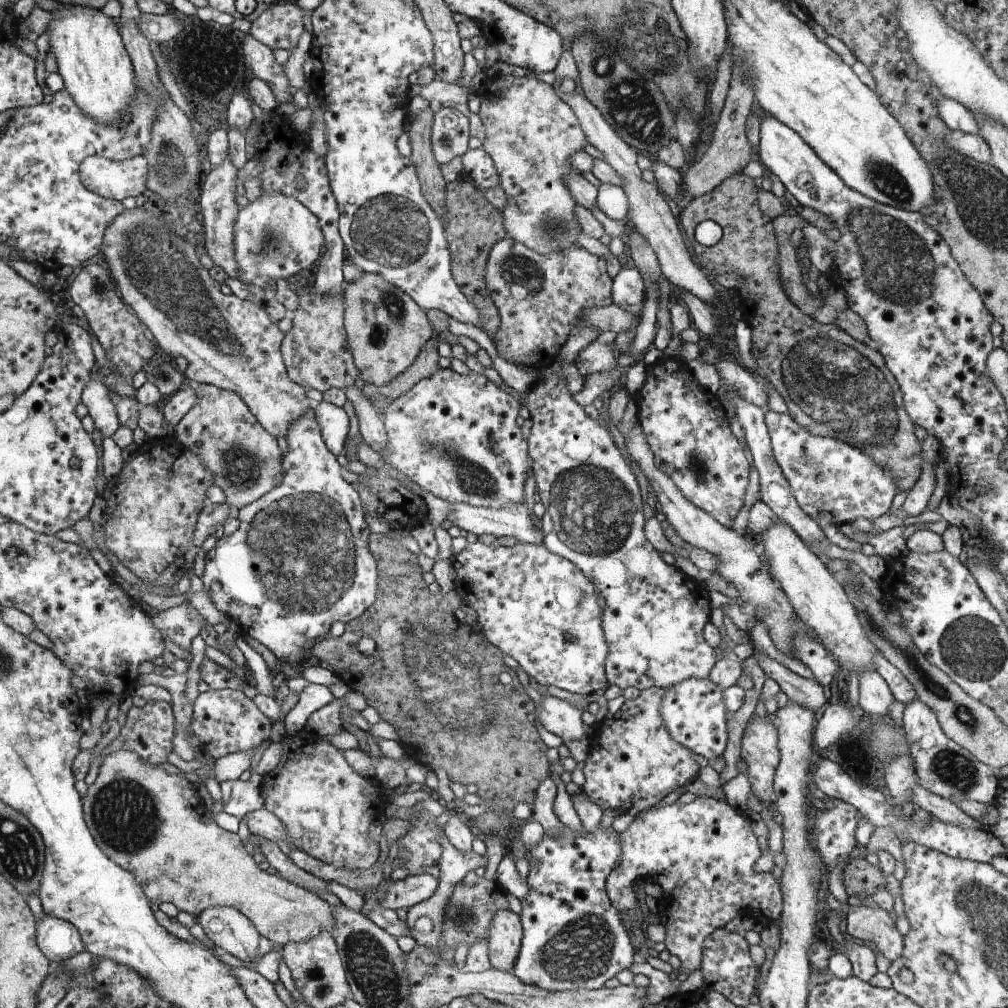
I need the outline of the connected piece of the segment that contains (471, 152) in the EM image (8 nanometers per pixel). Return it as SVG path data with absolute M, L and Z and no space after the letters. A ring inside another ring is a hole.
M483 148L468 149L462 156L464 175L474 178L482 190L500 185L499 174L493 157Z

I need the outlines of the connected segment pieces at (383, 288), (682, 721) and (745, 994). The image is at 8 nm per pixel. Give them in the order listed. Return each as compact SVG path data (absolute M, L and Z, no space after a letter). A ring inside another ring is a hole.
M364 273L359 279L344 285L345 331L348 334L348 344L353 353L353 361L360 371L360 377L366 385L381 387L387 385L412 366L422 347L432 336L432 326L426 318L426 312L410 295L402 289L387 283L380 275Z
M689 678L672 688L665 689L665 696L661 702L661 715L665 727L674 739L701 754L708 760L724 758L724 750L728 744L726 732L726 707L722 700L722 689L709 678L706 680Z
M724 927L714 930L704 944L704 960L700 968L703 974L703 986L722 993L738 1006L746 1007L750 1004L750 996L754 994L754 989L760 986L756 983L759 978L759 968L752 960L749 950L746 937L740 933L726 931Z

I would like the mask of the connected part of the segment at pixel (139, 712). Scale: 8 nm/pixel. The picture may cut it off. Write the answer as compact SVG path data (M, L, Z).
M148 699L142 707L135 705L127 713L127 721L121 726L119 736L114 742L120 742L120 750L134 750L146 762L161 765L167 762L168 755L173 751L175 737L175 716L173 705L166 701Z

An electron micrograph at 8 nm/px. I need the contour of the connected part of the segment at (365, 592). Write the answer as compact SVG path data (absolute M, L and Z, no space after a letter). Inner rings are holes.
M312 408L294 422L292 429L289 430L285 439L288 443L288 452L286 452L284 458L285 481L281 482L276 488L273 488L269 493L266 493L264 497L260 497L257 501L251 502L249 505L237 510L237 518L240 520L239 529L228 536L220 535L215 547L205 554L205 558L208 558L208 568L206 568L208 576L203 573L201 579L205 586L204 591L208 593L210 600L214 602L216 608L224 612L228 618L238 620L244 634L256 638L260 644L264 644L266 648L272 650L280 663L288 662L289 664L294 664L294 662L300 662L296 656L300 656L300 654L308 656L306 652L311 650L312 644L315 644L316 640L320 640L322 636L326 636L331 631L330 626L333 626L337 622L344 622L346 624L348 620L358 618L362 612L366 612L368 606L372 606L372 602L376 600L376 592L378 592L378 580L380 580L378 572L380 570L376 568L377 559L373 557L372 551L368 550L370 530L368 530L368 526L364 522L362 502L358 498L359 492L356 492L342 478L343 468L340 468L336 456L330 454L330 450L328 450L322 438L320 427L316 422L315 412Z

